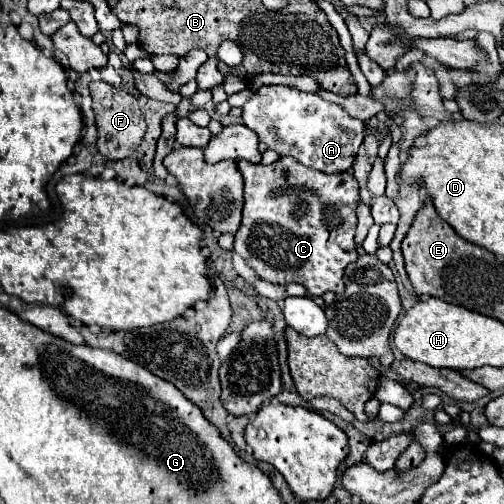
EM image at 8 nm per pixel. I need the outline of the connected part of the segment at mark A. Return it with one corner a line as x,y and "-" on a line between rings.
263,85
255,89
243,105
241,123
253,129
267,149
279,155
291,155
299,163
323,173
347,171
365,135
365,123
351,117
341,105
287,85

